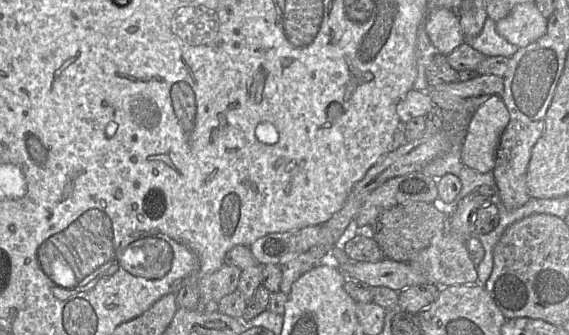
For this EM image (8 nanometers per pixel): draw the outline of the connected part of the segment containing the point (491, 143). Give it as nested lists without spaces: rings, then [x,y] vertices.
[[[492,97],[473,114],[461,147],[462,163],[481,173],[494,169],[501,136],[510,114],[501,97]]]

